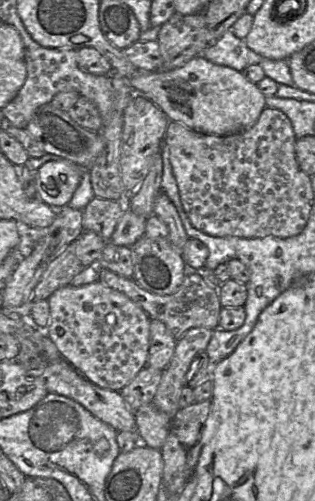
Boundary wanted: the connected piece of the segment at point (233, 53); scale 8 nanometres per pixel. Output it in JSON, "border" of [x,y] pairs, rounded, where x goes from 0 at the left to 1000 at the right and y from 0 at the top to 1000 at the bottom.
{"border":[[[730,58],[663,88],[635,110],[679,128],[724,132],[756,142],[790,130],[825,128],[835,116],[797,100],[775,78],[749,74]]]}

